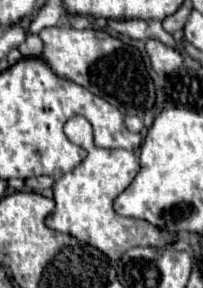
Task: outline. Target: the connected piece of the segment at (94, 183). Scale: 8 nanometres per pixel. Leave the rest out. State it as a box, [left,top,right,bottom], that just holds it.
[45,148,173,260]

